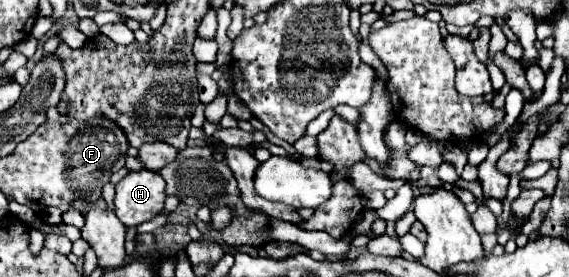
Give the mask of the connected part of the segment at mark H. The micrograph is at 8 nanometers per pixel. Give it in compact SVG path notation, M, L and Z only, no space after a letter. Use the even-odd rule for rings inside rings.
M133 171L115 187L115 215L125 227L137 227L163 211L165 179L153 171Z

